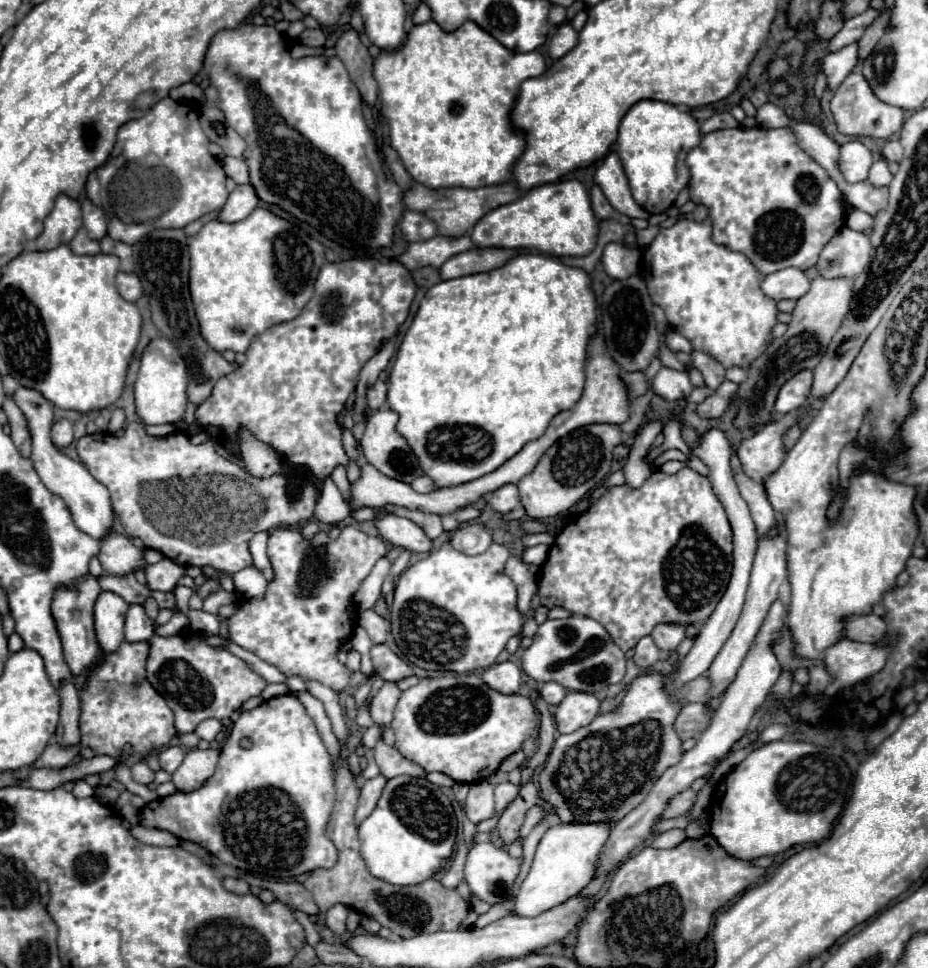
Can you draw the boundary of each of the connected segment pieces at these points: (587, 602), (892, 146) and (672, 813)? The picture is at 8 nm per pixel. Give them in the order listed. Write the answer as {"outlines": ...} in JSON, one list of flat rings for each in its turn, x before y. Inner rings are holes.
{"outlines":[[[682,468,672,476,654,472,636,490,626,484,612,488,582,516,562,528,540,572,540,588,532,598,532,608,544,602,550,608,562,606,574,614,584,614,600,622,614,644,628,652,640,638,650,636,658,624,706,624,732,574,732,532,708,478,692,468]],[[888,140,882,148,882,154,888,158,888,160,896,160,900,162,902,160,902,146,898,140]],[[684,790,684,792,672,796,668,800,666,810,662,812,660,820,668,820,668,818,676,818,680,814,688,814,690,808,692,808,692,804,694,804,694,800,696,800,696,794,692,790]]]}

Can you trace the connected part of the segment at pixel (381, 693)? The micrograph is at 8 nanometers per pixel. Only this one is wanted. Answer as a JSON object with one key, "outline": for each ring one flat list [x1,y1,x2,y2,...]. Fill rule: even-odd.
{"outline":[[384,682,370,702,372,720,380,726,388,726,392,722,392,714,398,698,400,698,400,688,394,682]]}

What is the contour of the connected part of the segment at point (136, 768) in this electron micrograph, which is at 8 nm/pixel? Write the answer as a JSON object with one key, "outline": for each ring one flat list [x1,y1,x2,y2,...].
{"outline":[[138,762,132,766,132,778,138,784,150,784,154,780,154,772,146,766,146,762]]}

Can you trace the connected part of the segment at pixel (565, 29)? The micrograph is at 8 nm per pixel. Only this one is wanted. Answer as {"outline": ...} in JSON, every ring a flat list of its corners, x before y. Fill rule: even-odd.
{"outline":[[560,24,552,36,552,40,548,43,548,55,552,60,558,60,562,56,566,56,578,42,578,34,570,24]]}

